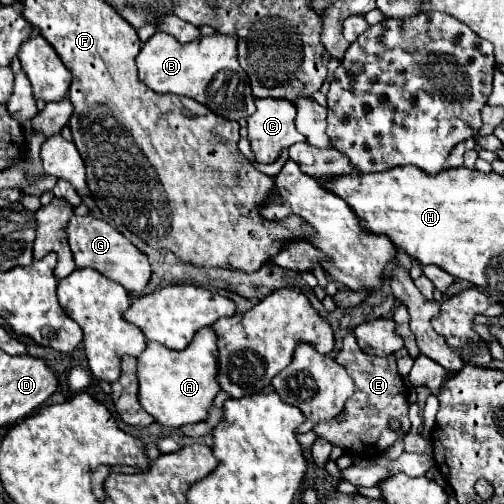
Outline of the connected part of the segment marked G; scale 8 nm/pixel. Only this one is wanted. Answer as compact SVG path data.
M73 216L67 226L65 234L71 246L71 252L75 256L77 268L93 268L101 274L107 274L107 278L123 284L129 292L141 292L151 276L151 266L147 256L137 250L121 232L117 232L111 224L105 220L99 220L95 216Z

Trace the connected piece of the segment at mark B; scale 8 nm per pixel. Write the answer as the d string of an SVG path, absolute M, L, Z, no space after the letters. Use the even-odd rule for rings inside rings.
M155 32L137 56L139 80L157 94L181 94L207 106L227 120L243 120L255 112L247 74L237 62L235 36L213 34L181 44L167 32Z

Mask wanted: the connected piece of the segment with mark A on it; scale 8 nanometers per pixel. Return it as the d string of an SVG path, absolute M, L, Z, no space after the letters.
M213 326L201 328L193 342L177 352L163 348L161 344L147 342L147 348L141 352L137 376L139 376L139 400L143 408L165 426L185 426L195 422L205 422L209 416L209 408L213 406L215 396L221 386L217 382L217 332Z

